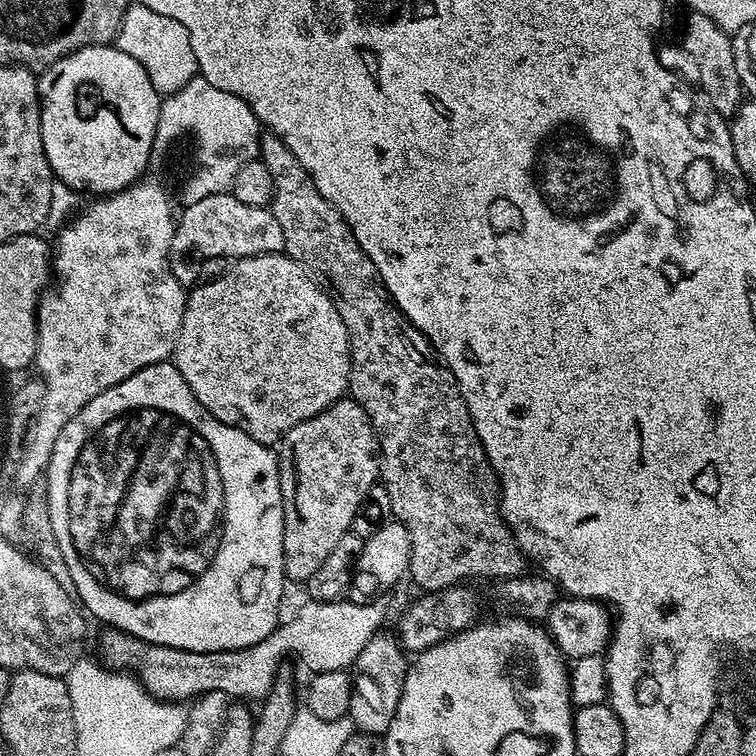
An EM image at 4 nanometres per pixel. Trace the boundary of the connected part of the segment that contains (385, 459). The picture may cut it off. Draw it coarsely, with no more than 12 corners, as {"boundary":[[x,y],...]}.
{"boundary":[[271,134],[284,252],[348,331],[348,392],[427,593],[525,575],[447,364]]}

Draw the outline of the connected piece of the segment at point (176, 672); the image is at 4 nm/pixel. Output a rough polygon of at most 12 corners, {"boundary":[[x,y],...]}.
{"boundary":[[295,614],[234,651],[182,651],[108,628],[103,661],[134,671],[157,700],[268,696]]}

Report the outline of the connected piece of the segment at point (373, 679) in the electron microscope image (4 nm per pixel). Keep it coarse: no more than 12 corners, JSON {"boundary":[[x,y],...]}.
{"boundary":[[395,635],[358,654],[348,716],[383,734],[410,667]]}

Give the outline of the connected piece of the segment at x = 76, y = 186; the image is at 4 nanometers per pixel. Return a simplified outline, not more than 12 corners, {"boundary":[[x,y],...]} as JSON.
{"boundary":[[112,44],[43,69],[42,146],[77,194],[149,171],[162,98]]}

